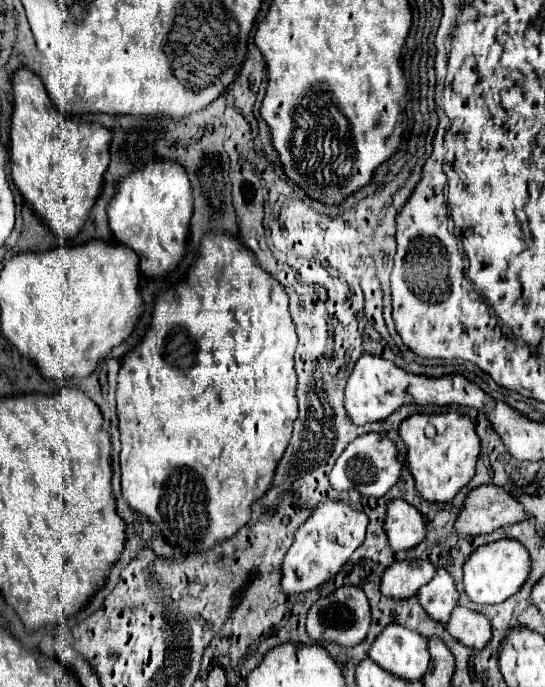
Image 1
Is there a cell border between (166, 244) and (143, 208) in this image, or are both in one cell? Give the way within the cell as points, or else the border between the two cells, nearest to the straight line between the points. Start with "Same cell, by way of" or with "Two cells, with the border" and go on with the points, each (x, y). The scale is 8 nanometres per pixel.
Same cell, by way of (159, 225)

